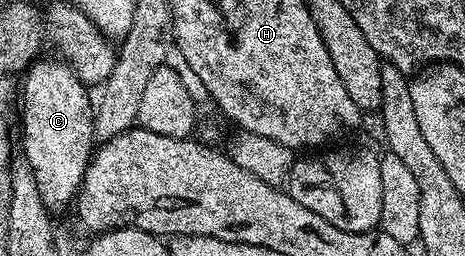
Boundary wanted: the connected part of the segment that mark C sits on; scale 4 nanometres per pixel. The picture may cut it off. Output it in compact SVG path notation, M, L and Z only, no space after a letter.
M39 58L30 64L24 72L26 80L20 83L20 107L22 103L22 147L24 158L32 169L32 177L36 177L36 189L40 189L40 201L44 201L47 211L57 213L71 206L78 198L78 190L90 163L90 157L96 147L94 137L94 108L92 95L88 92L87 84L80 81L80 77L70 64L61 58Z

